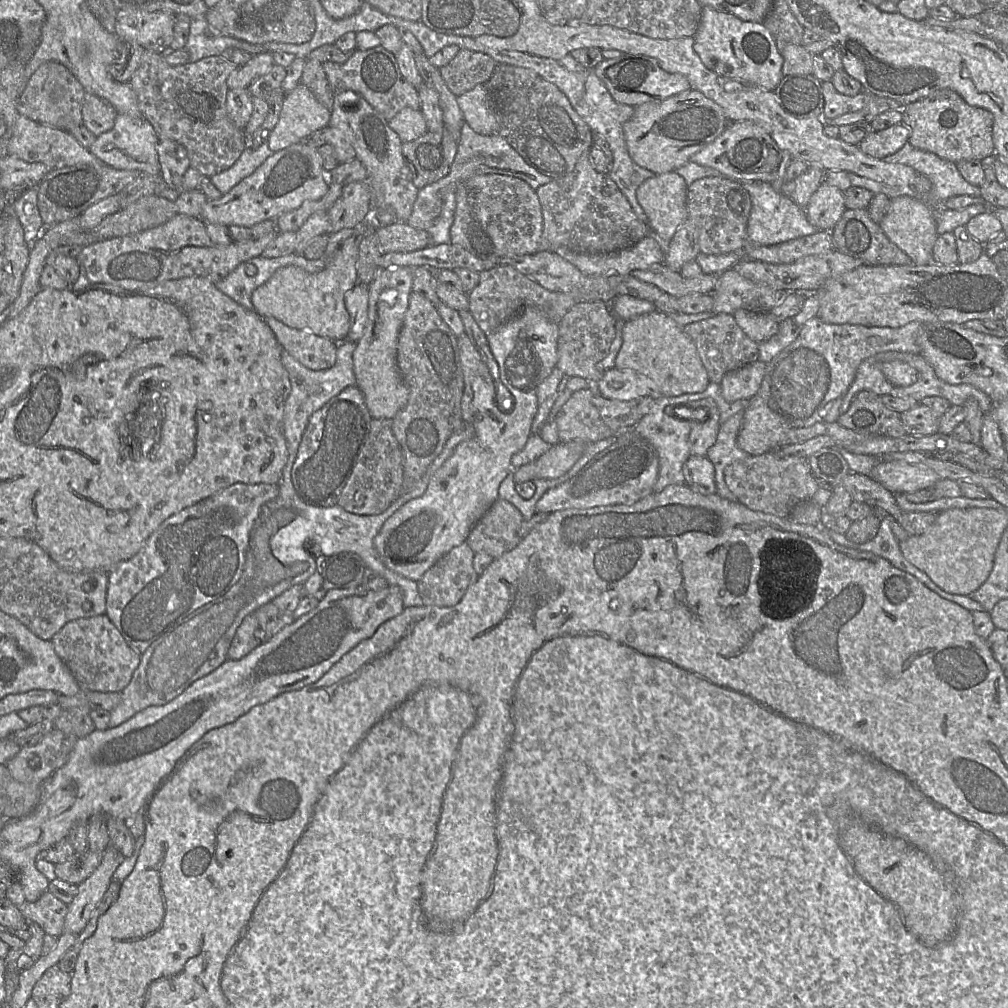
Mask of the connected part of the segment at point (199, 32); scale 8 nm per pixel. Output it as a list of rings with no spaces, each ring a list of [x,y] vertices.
[[[205,15],[191,18],[190,31],[184,48],[189,53],[189,62],[195,62],[208,56],[218,56],[230,47],[234,47],[251,55],[267,52],[262,45],[251,44],[227,36],[212,36],[208,30]]]

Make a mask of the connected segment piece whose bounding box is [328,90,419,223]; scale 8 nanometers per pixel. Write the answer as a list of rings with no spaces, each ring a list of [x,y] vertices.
[[[344,90],[334,93],[333,106],[328,126],[338,129],[351,143],[358,159],[366,168],[367,180],[371,196],[371,215],[373,210],[392,209],[396,222],[407,223],[412,214],[413,205],[417,199],[419,189],[412,182],[412,175],[402,154],[402,141],[389,127],[388,121],[377,112],[361,95]]]

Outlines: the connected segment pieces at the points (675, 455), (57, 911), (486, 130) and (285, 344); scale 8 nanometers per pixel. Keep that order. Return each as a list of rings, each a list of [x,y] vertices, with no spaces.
[[[709,382],[705,391],[695,394],[682,394],[680,396],[656,396],[656,400],[649,412],[643,416],[633,427],[633,431],[647,440],[655,450],[659,460],[659,473],[653,486],[653,492],[661,492],[669,485],[684,484],[682,468],[686,460],[690,457],[689,434],[693,415],[696,417],[701,414],[690,412],[690,407],[695,401],[710,398],[716,403],[720,412],[720,422],[724,423],[731,416],[739,411],[744,411],[749,400],[737,400],[727,402],[721,395],[720,384]]]
[[[48,890],[36,901],[25,902],[20,909],[27,923],[39,925],[45,934],[58,938],[64,933],[68,905]]]
[[[487,82],[457,97],[465,122],[481,135],[497,134],[500,130],[499,115],[493,94]]]
[[[273,317],[262,318],[283,349],[306,368],[324,370],[336,363],[339,343],[309,331],[291,328]]]

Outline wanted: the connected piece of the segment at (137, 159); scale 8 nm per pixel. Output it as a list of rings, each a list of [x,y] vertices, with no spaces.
[[[117,114],[114,127],[96,137],[89,151],[103,163],[119,170],[136,170],[139,173],[160,175],[160,164],[157,153],[159,138],[145,118]]]

